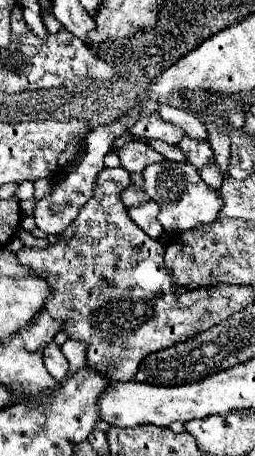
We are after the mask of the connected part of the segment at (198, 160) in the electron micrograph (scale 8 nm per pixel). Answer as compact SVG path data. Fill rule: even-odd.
M184 136L184 140L178 144L182 148L182 152L188 156L188 162L194 164L198 170L206 164L206 162L212 162L214 156L212 156L212 148L210 148L210 142L208 140L194 140L190 136Z

